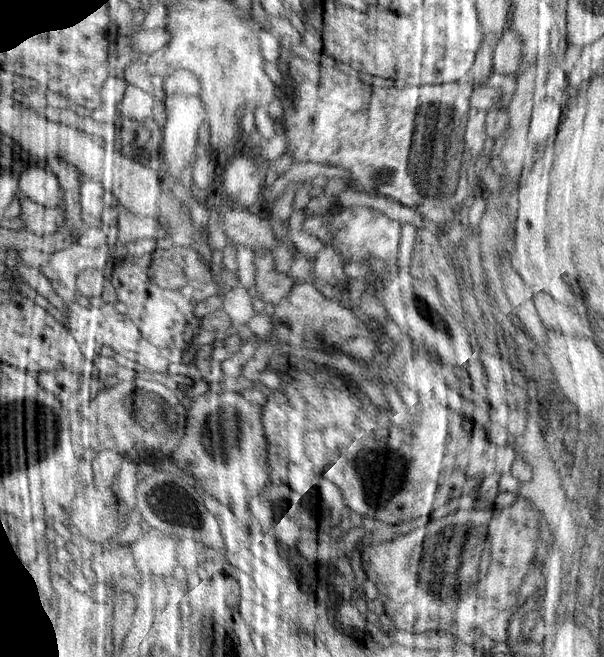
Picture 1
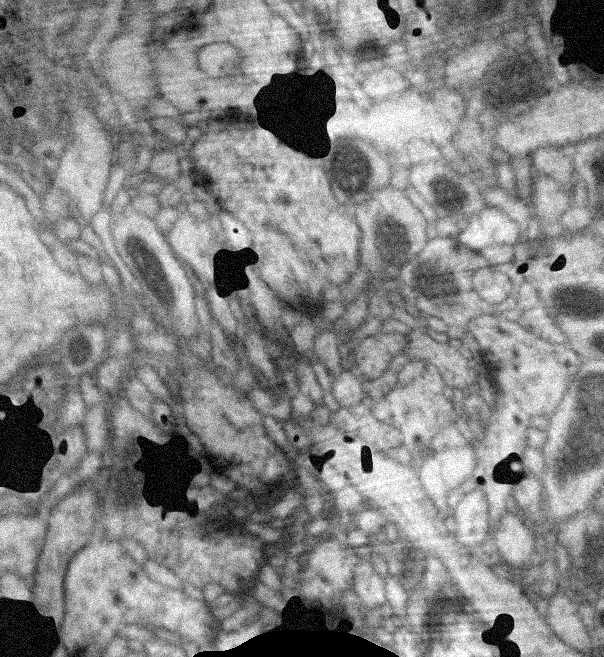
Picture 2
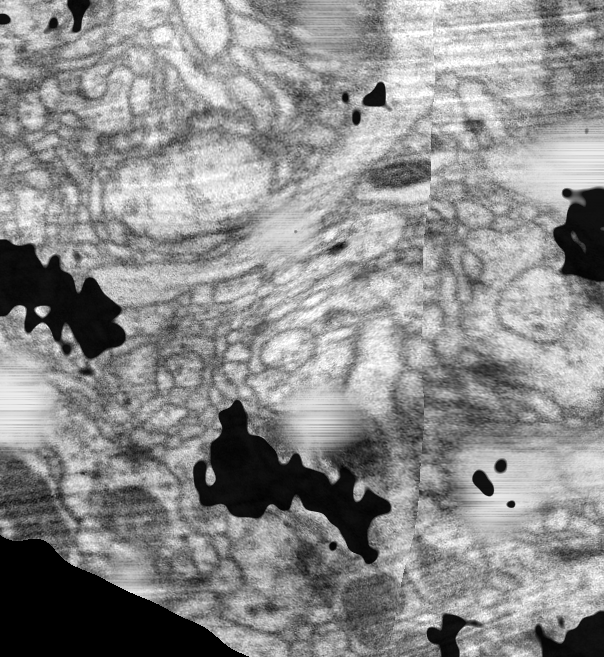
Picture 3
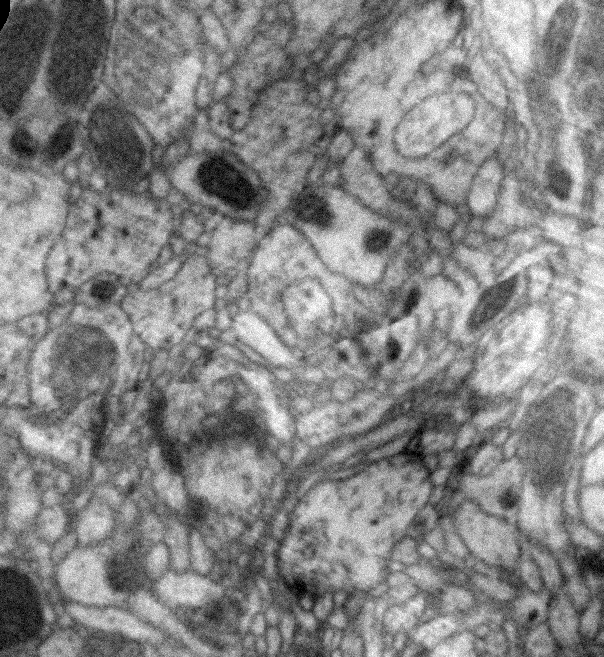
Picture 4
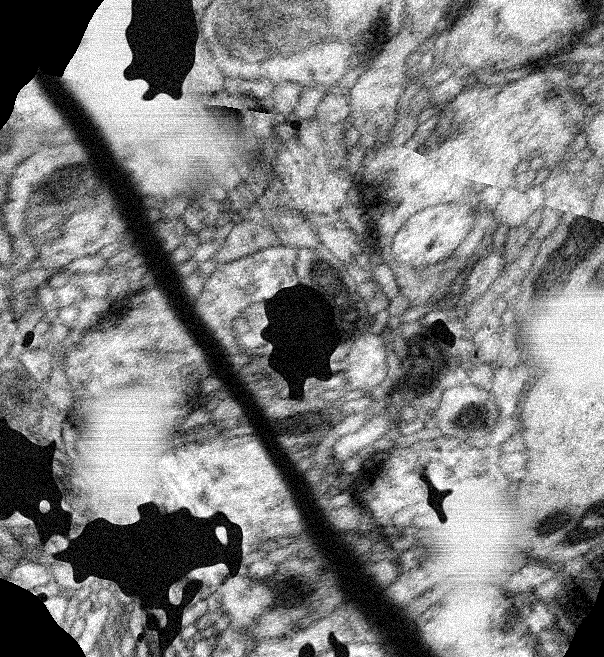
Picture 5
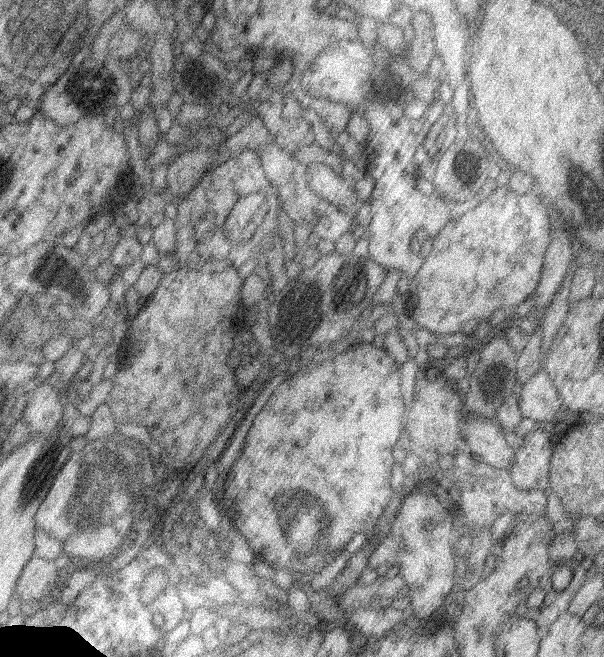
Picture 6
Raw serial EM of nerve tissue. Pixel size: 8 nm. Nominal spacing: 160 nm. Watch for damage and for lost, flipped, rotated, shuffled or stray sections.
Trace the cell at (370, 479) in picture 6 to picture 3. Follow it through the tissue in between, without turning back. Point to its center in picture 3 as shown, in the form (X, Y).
(215, 182)

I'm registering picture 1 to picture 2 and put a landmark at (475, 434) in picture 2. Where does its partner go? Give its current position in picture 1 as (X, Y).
(94, 274)

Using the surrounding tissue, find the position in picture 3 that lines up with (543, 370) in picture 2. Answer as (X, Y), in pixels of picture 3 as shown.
(90, 509)

